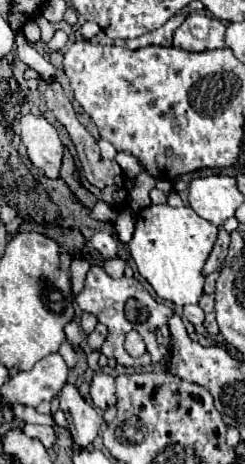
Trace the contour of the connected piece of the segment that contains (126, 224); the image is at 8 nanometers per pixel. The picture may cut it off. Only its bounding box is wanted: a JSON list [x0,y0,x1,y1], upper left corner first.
[114,209,134,243]

